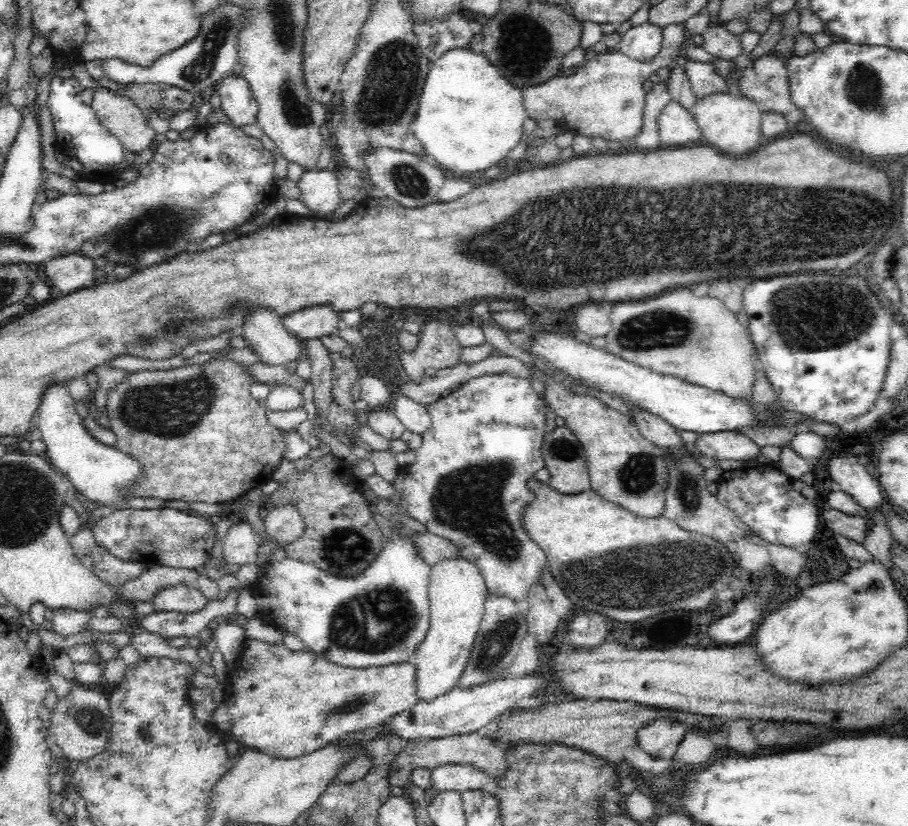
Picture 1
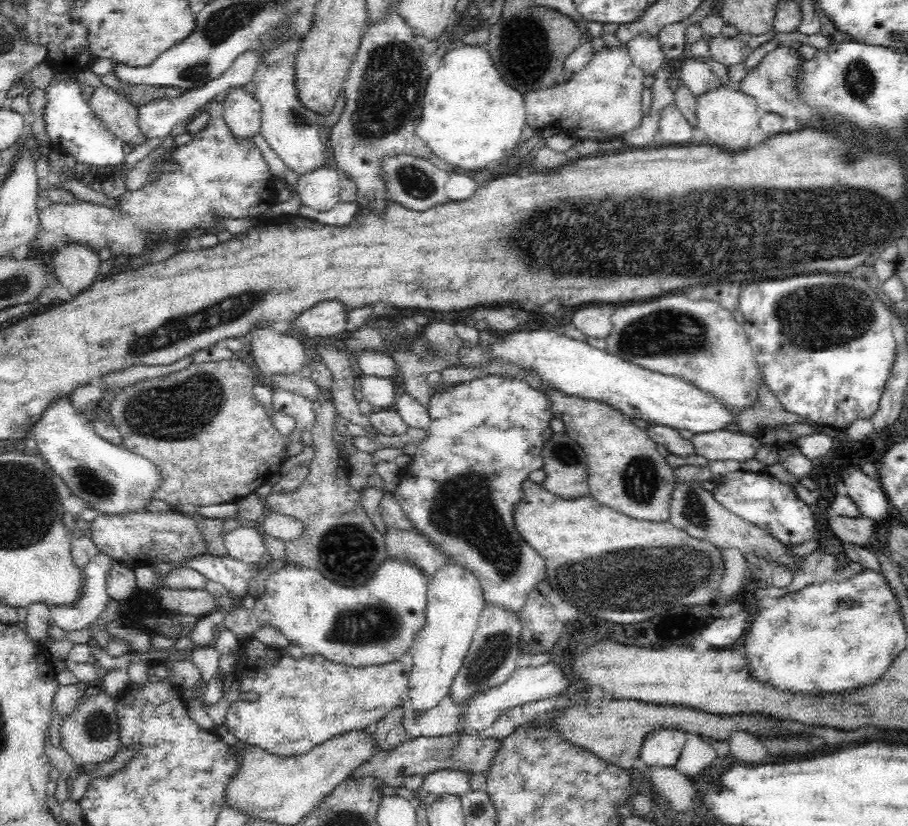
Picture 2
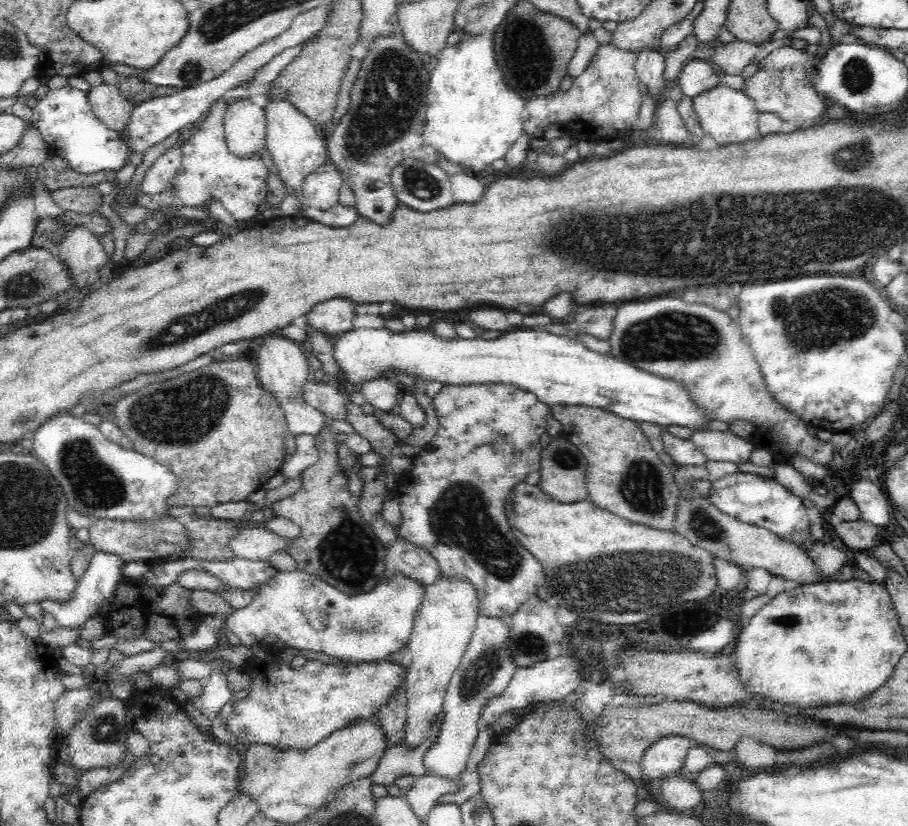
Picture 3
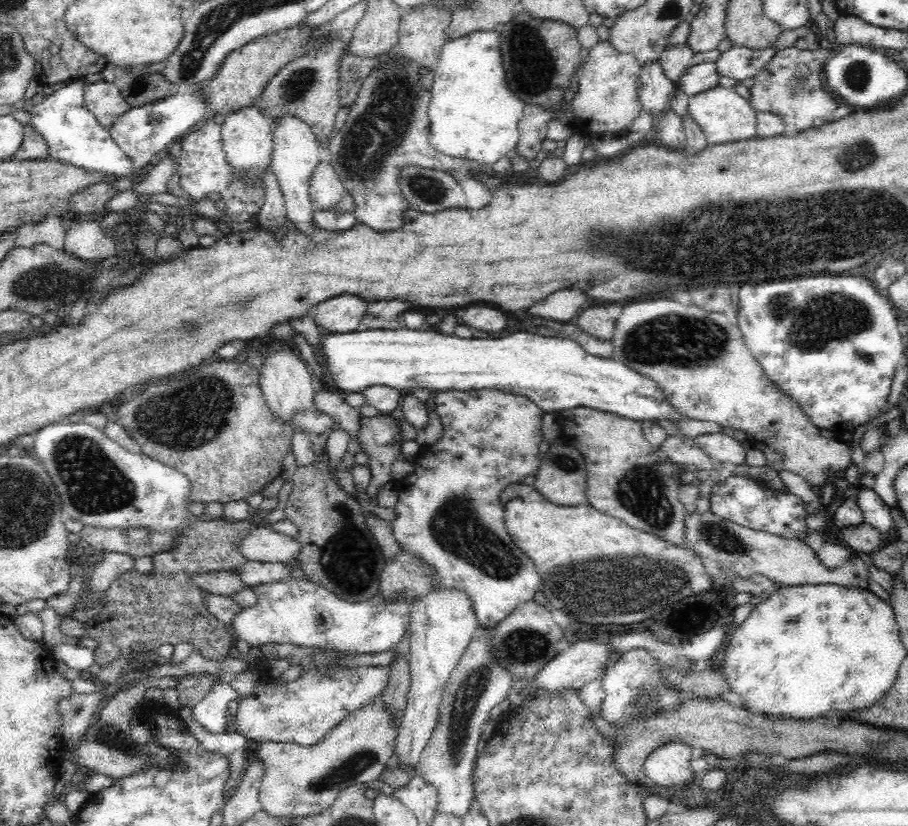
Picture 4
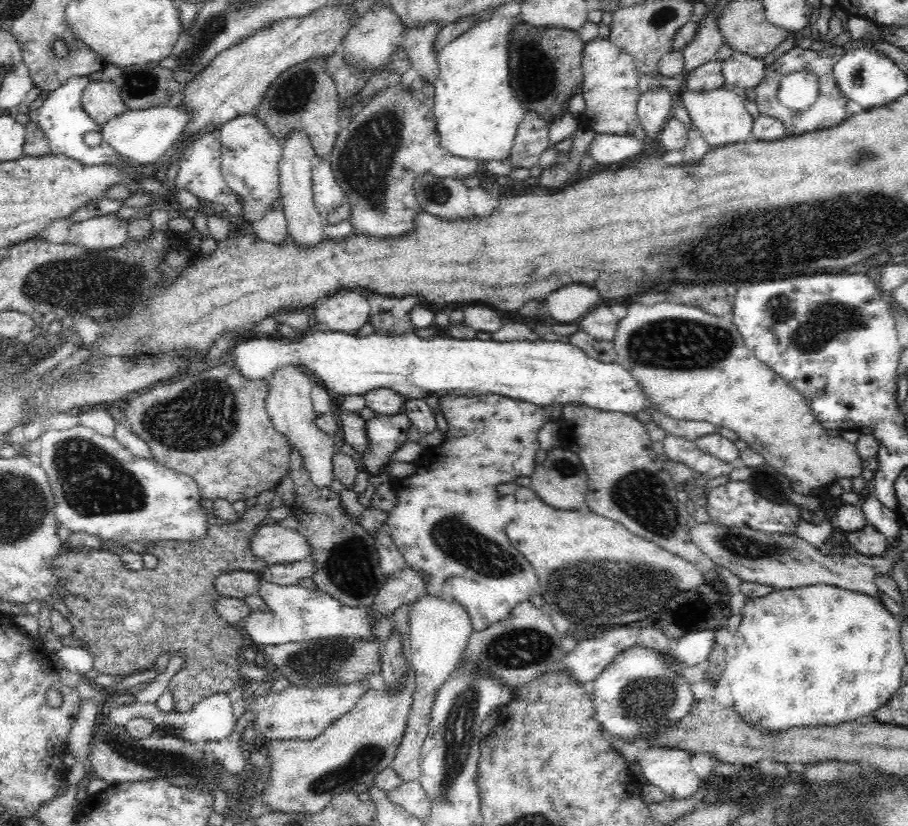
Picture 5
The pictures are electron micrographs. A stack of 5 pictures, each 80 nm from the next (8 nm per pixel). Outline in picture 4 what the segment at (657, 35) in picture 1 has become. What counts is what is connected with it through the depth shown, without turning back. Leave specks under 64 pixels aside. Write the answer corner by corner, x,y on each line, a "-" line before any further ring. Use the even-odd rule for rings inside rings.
658,62
640,66
639,79
643,84
639,91
641,110
652,118
660,116
670,106
670,99
677,88
676,83
664,75

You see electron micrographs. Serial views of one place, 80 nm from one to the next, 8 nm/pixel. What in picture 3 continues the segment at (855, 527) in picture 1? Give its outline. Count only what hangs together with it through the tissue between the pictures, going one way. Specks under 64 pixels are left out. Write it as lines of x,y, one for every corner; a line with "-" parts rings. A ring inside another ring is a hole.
860,519
859,521
833,521
838,536
842,538
844,544
853,550
865,551
874,548
879,544
876,538
878,534
877,526

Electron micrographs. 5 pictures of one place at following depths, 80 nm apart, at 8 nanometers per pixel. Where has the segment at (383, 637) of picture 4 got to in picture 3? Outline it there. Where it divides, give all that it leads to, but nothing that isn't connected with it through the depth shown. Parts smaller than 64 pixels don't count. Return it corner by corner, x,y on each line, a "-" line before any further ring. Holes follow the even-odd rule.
302,570
282,571
282,574
277,574
268,582
256,587
252,591
251,603
234,610
225,618
224,626
229,628
232,634
236,634
244,646
264,642
268,635
272,635
284,642
286,646
298,648
298,650
324,652
340,660
349,660
350,663
378,663
388,654
402,649
407,644
414,625
416,610
420,607
424,594
424,587
418,581
412,581
410,577
400,574
387,583
381,581
370,592
346,595
310,573

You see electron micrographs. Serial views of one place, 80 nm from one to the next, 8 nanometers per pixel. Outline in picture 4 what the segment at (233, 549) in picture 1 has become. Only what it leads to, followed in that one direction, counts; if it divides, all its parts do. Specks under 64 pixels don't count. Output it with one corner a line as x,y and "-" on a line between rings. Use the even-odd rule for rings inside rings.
262,524
242,542
242,553
257,563
288,563
297,560
301,544
297,537
286,536

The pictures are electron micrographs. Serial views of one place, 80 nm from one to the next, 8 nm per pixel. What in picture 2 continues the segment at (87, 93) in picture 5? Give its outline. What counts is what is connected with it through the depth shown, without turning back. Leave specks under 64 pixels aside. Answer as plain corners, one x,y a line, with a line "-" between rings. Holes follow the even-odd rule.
104,84
94,88
89,98
89,105
96,118
130,147
140,145
146,139
140,132
139,109
113,88

